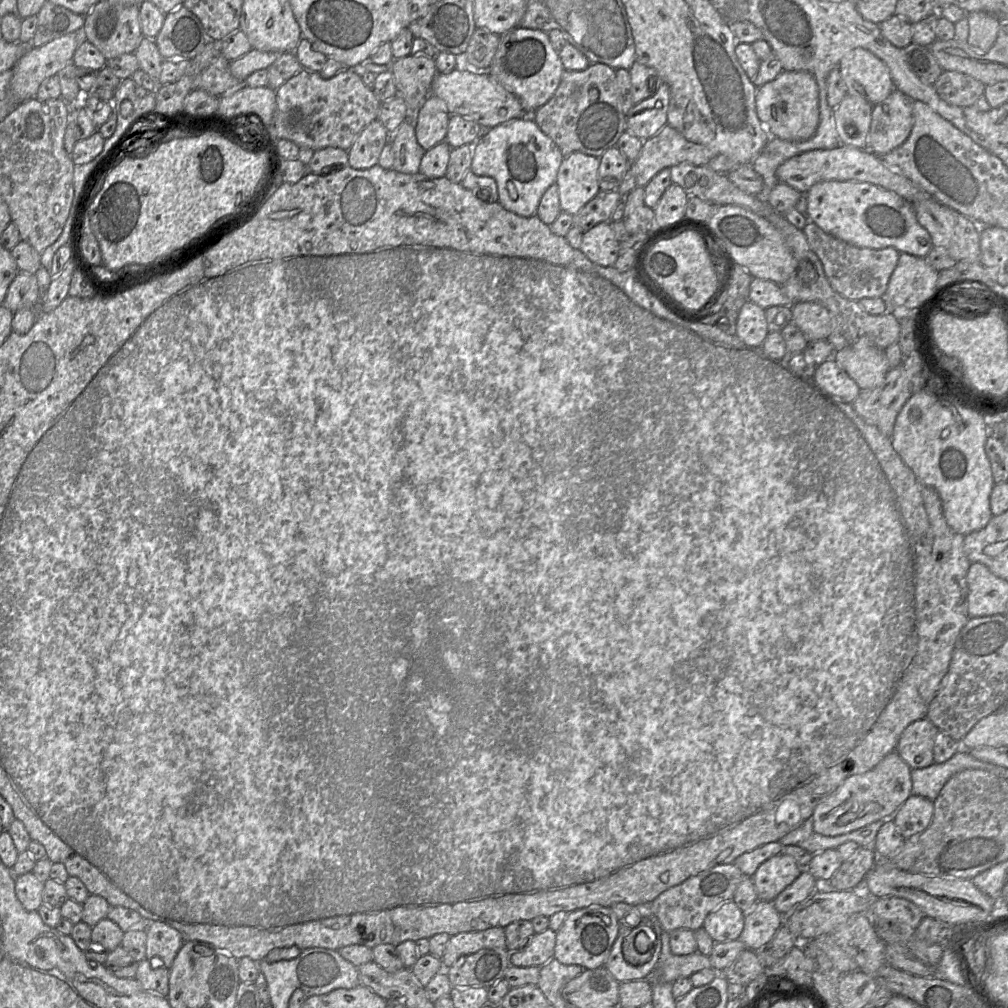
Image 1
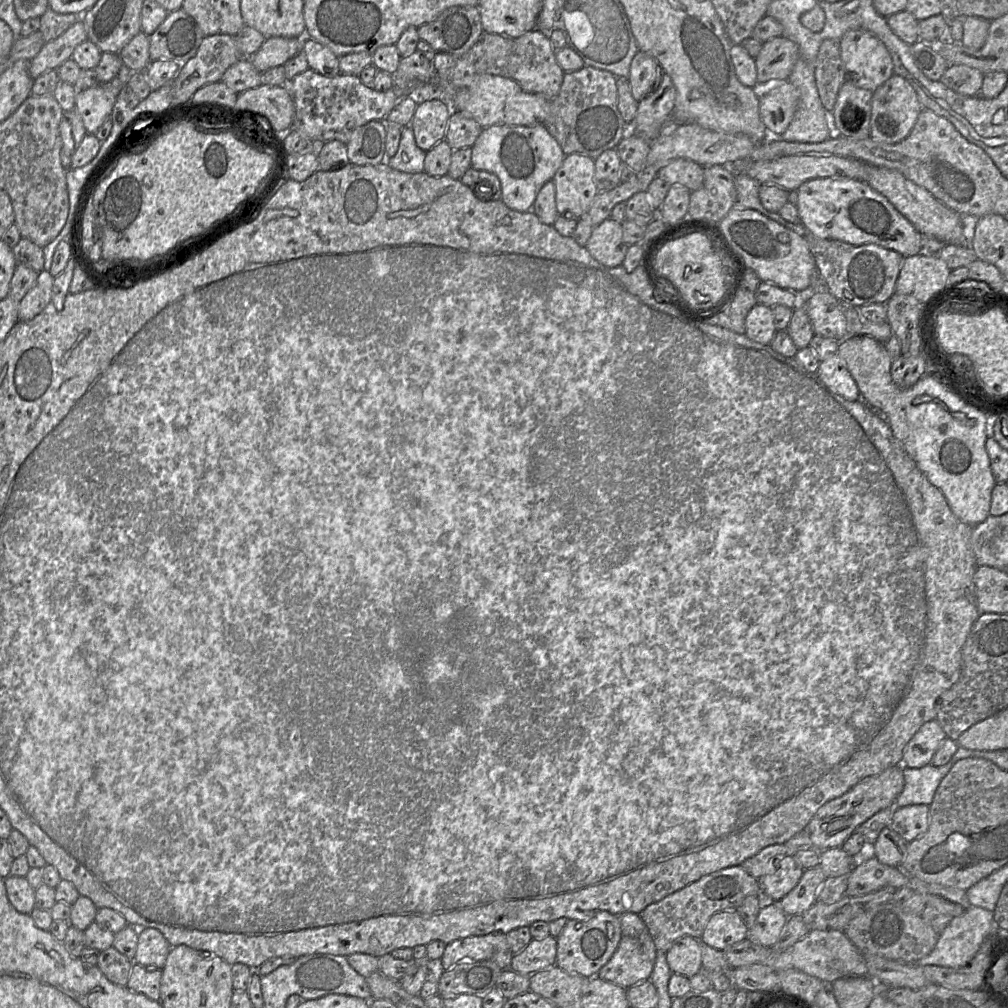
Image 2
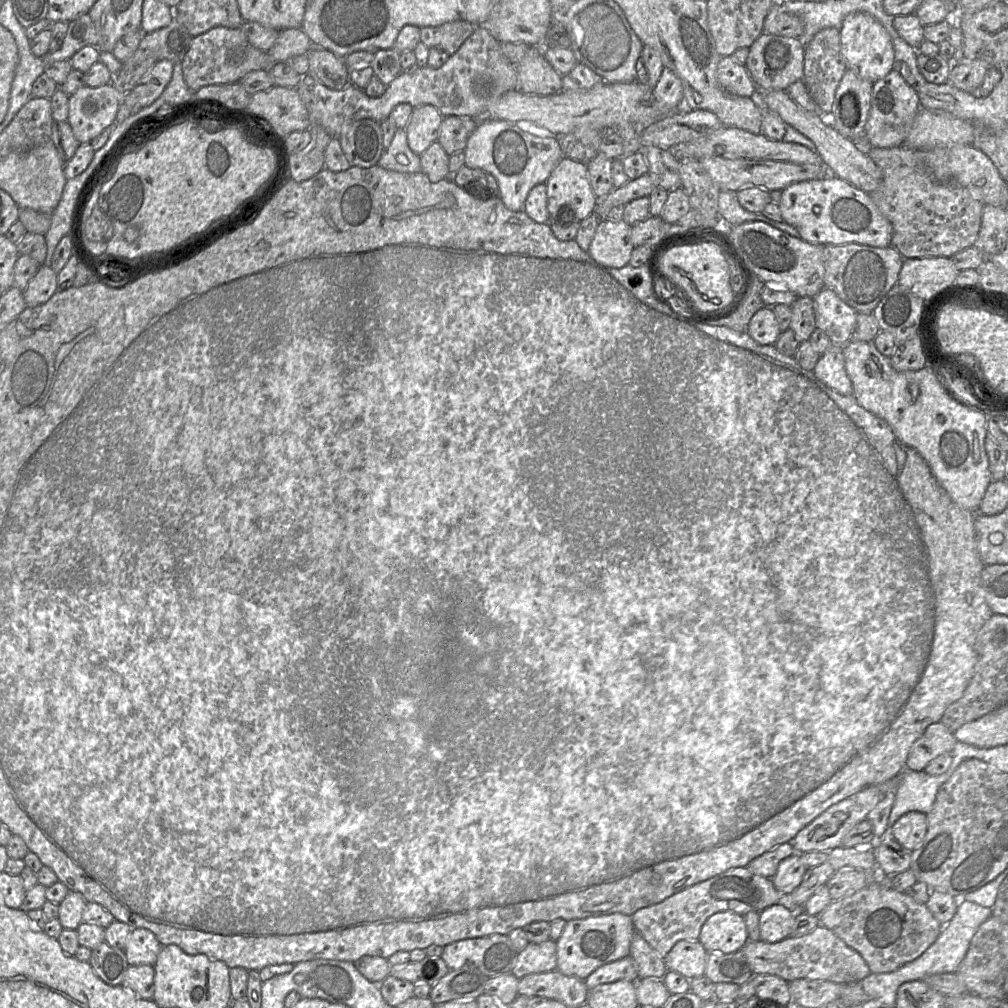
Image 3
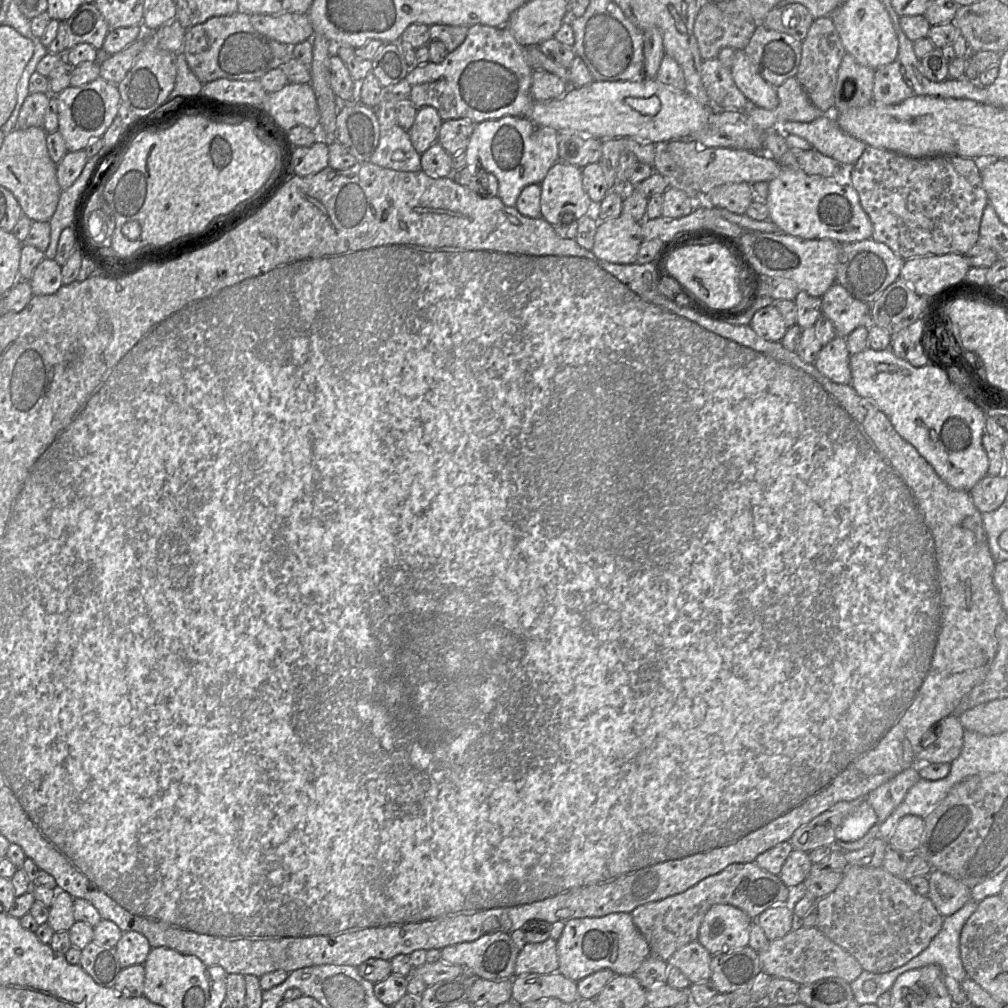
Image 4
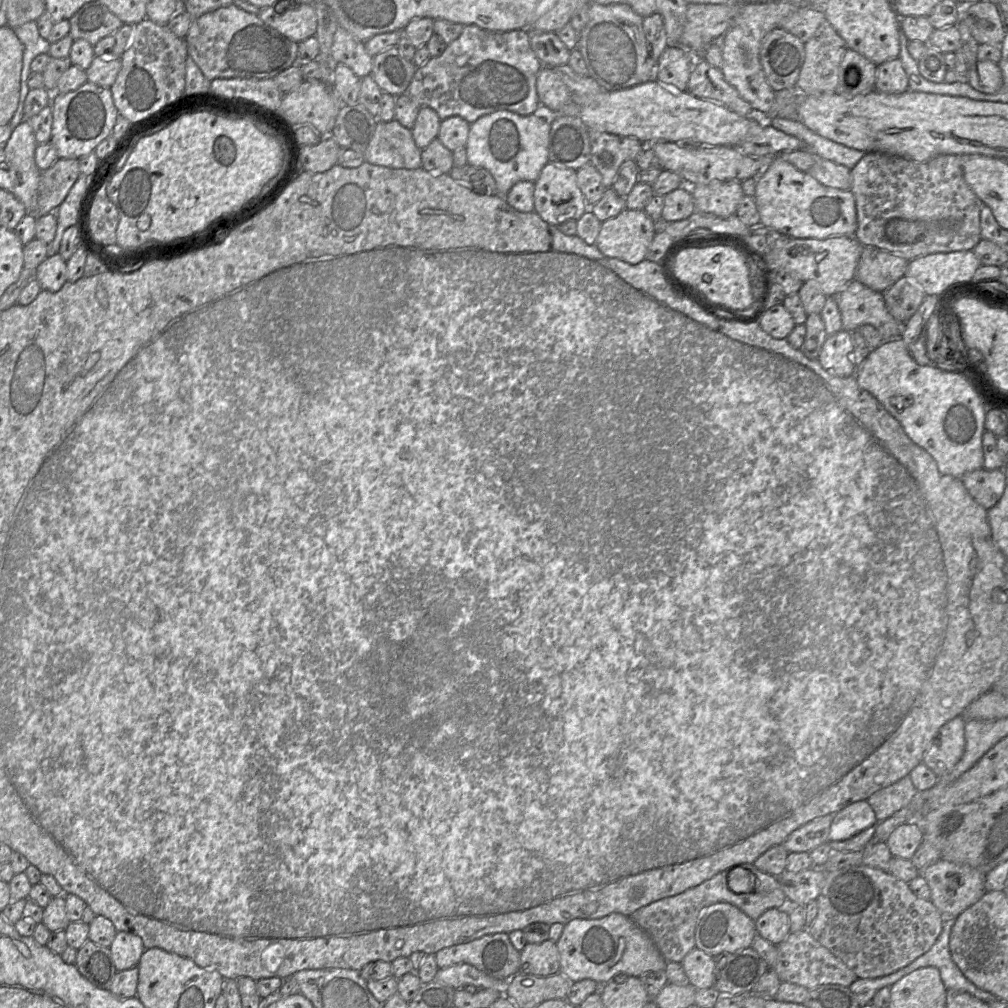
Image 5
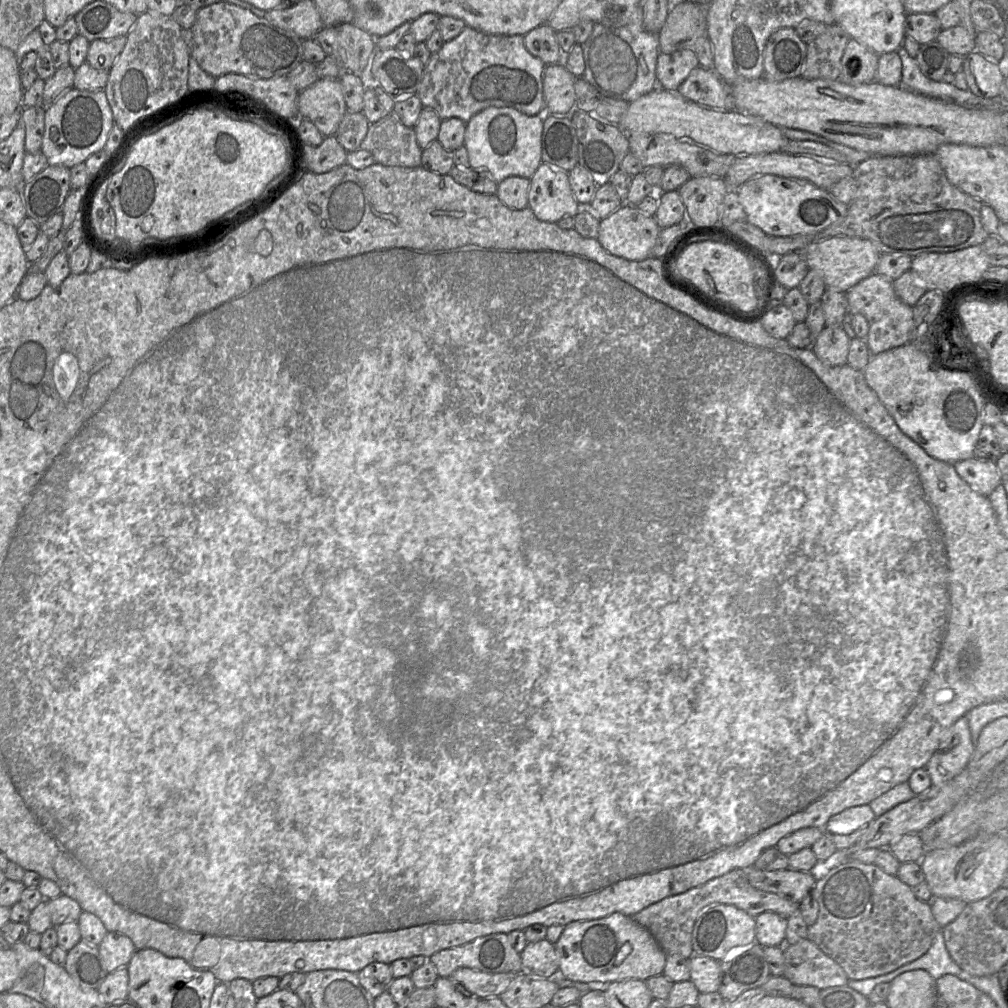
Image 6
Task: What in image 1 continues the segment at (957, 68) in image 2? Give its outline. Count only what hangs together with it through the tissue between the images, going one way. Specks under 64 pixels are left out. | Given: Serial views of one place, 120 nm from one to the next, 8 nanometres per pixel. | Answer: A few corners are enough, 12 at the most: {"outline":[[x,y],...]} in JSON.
{"outline":[[943,71],[934,87],[945,102],[968,107],[985,85],[956,71]]}

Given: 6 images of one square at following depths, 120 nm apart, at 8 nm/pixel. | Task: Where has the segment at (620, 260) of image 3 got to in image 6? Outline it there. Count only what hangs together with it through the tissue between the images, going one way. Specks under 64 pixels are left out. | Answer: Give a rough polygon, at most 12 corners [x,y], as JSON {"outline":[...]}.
{"outline":[[623,204],[600,220],[598,241],[610,254],[642,261],[660,227]]}

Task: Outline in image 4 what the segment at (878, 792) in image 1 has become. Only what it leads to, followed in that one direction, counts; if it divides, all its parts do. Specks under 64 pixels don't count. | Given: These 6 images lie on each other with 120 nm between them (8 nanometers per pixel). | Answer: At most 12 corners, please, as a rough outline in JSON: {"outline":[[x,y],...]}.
{"outline":[[840,802],[798,828],[793,850],[831,846],[835,833],[858,806]]}

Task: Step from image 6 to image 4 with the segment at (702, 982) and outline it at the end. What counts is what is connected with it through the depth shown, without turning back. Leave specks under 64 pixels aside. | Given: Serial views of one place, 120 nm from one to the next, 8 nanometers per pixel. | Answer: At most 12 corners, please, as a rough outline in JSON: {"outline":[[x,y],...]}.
{"outline":[[698,941],[667,961],[691,984],[711,977],[712,955]]}

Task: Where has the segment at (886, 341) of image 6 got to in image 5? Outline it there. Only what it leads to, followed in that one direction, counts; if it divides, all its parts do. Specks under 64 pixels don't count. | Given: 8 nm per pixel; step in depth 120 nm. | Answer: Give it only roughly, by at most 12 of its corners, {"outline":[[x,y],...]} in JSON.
{"outline":[[852,280],[835,296],[842,328],[900,339],[882,293]]}

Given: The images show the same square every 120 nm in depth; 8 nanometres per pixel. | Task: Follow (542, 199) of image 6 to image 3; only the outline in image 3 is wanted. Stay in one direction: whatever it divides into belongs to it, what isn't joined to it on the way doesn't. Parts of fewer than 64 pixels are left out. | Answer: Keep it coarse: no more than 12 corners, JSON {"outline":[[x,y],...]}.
{"outline":[[563,157],[545,184],[550,225],[571,207],[578,223],[598,198],[586,163]]}

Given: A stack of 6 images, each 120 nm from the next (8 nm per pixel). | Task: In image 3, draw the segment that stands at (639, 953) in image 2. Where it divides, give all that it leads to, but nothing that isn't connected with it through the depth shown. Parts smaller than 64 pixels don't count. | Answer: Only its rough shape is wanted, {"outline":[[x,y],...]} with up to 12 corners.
{"outline":[[630,955],[597,968],[584,982],[592,989],[639,980]]}

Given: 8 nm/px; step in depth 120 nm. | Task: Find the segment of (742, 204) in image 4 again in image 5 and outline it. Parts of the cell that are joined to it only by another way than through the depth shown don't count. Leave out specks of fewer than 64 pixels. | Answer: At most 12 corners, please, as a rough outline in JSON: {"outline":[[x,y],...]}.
{"outline":[[741,182],[689,186],[695,211],[727,217],[744,196]]}

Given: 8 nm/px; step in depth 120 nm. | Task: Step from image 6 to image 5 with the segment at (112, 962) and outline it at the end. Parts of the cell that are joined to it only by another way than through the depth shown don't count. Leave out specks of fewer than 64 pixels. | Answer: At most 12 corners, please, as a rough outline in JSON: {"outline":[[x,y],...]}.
{"outline":[[116,933],[109,949],[118,972],[137,966],[139,936]]}

